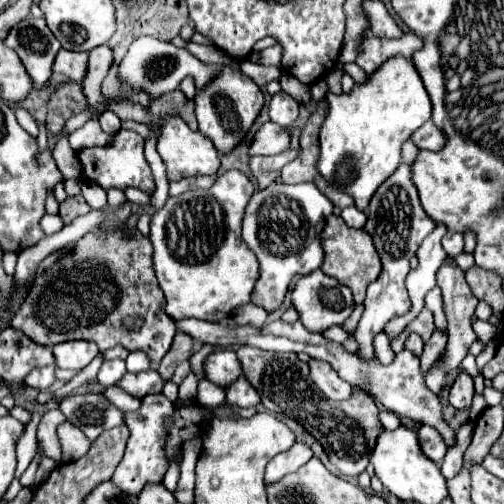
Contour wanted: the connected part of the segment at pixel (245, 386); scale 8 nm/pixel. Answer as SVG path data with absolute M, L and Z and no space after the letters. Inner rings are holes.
M239 376L239 380L235 380L233 384L229 384L225 388L225 392L227 392L227 402L229 404L241 406L241 408L259 404L259 394L255 392L255 388L243 376Z

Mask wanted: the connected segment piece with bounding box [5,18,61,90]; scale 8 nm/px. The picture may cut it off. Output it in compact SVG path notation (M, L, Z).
M25 18L9 34L5 44L21 58L33 88L45 88L53 74L53 62L59 52L59 40L47 28L43 18Z

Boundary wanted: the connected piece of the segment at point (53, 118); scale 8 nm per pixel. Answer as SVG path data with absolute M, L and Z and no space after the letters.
M63 82L59 84L49 102L47 102L47 128L51 134L59 134L67 118L77 112L87 110L87 96L83 94L83 86L79 82Z

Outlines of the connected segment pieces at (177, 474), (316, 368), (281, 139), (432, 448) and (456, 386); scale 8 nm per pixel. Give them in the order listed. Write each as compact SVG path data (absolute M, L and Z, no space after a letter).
M171 464L169 466L169 470L167 470L167 474L165 474L165 480L163 480L163 484L171 490L171 492L175 492L175 486L177 486L177 482L179 482L179 478L181 478L181 470L179 470L179 464Z
M311 360L311 362L309 362L309 368L311 368L311 378L313 378L313 382L319 386L319 390L321 390L329 400L343 402L343 400L351 398L353 386L347 384L343 378L339 378L339 374L331 368L331 364L321 362L321 360Z
M265 122L249 146L251 156L281 154L291 146L291 130L275 122Z
M421 426L417 430L419 436L419 444L423 448L423 454L427 454L427 458L431 458L433 462L441 462L443 456L447 454L447 444L443 440L443 436L439 436L439 432L431 426Z
M465 370L455 378L453 386L451 386L451 392L449 392L449 402L451 406L455 408L467 408L471 406L471 400L473 400L473 376L469 376Z

